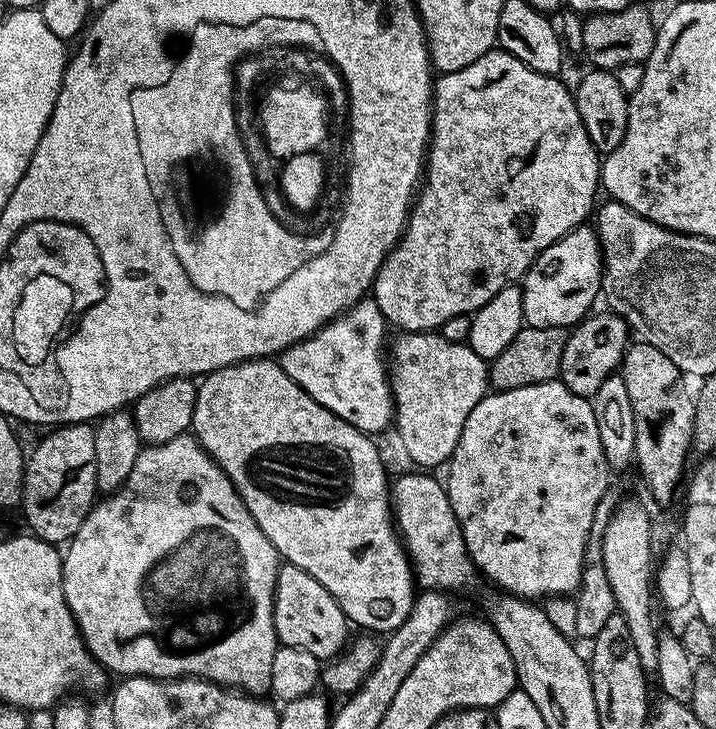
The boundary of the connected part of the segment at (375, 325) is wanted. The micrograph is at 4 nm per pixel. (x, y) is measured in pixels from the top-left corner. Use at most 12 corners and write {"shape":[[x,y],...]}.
{"shape":[[363,298],[278,363],[360,432],[394,420],[386,321]]}

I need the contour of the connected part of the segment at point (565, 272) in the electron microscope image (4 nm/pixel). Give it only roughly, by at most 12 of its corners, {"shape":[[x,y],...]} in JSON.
{"shape":[[595,227],[573,228],[522,277],[525,325],[571,329],[601,295]]}

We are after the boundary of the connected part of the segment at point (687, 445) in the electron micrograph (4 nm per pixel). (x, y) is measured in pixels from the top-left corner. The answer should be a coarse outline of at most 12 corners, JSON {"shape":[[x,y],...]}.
{"shape":[[629,347],[635,467],[660,504],[692,452],[693,393],[662,350]]}

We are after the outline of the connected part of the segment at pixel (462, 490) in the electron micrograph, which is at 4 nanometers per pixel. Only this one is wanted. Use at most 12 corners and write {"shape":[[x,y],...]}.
{"shape":[[486,394],[446,465],[477,571],[583,583],[610,469],[589,397]]}

